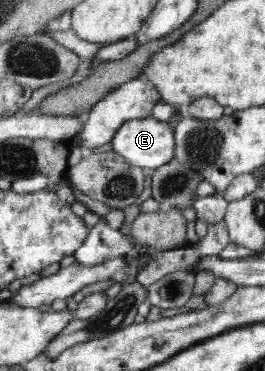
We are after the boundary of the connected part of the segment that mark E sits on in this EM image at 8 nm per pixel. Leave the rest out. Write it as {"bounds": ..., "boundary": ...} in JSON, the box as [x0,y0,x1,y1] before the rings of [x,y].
{"bounds":[112,116,176,169],"boundary":[[[152,116],[125,121],[113,134],[112,147],[128,164],[140,168],[158,169],[176,159],[172,126]]]}

